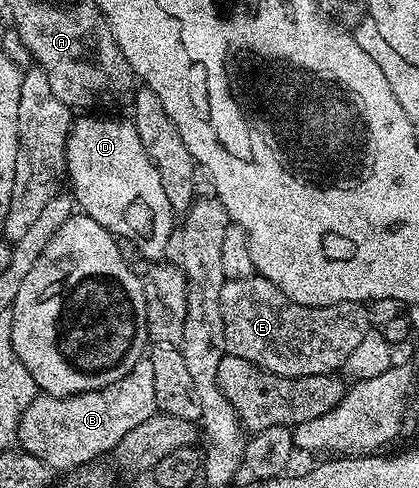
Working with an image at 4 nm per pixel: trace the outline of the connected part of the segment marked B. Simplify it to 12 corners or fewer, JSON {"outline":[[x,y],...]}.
{"outline":[[152,363],[36,395],[17,444],[53,471],[105,458],[156,411]]}

